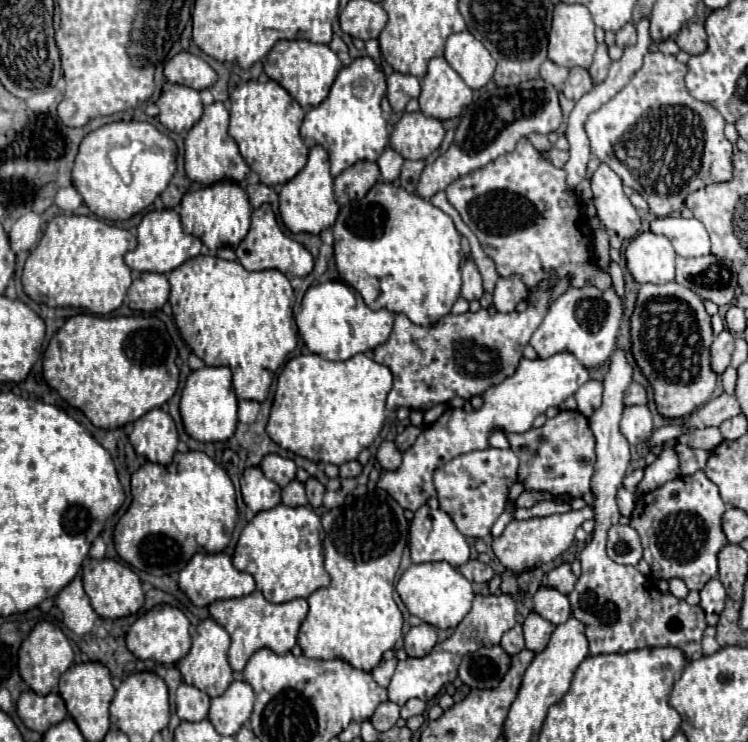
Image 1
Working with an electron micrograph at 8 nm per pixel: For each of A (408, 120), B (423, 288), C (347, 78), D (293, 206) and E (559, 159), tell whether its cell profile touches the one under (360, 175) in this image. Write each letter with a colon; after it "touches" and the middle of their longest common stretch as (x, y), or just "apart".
A: apart
B: touches (361, 197)
C: touches (353, 165)
D: touches (333, 194)
E: apart

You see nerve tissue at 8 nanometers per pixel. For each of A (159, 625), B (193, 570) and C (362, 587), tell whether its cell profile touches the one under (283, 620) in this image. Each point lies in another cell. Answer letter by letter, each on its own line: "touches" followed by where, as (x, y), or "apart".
A: apart
B: touches (232, 598)
C: touches (302, 621)

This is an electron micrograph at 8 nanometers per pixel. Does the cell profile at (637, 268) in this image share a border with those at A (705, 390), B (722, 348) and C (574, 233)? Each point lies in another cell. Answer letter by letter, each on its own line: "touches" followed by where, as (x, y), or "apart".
A: touches (657, 283)
B: apart
C: apart

